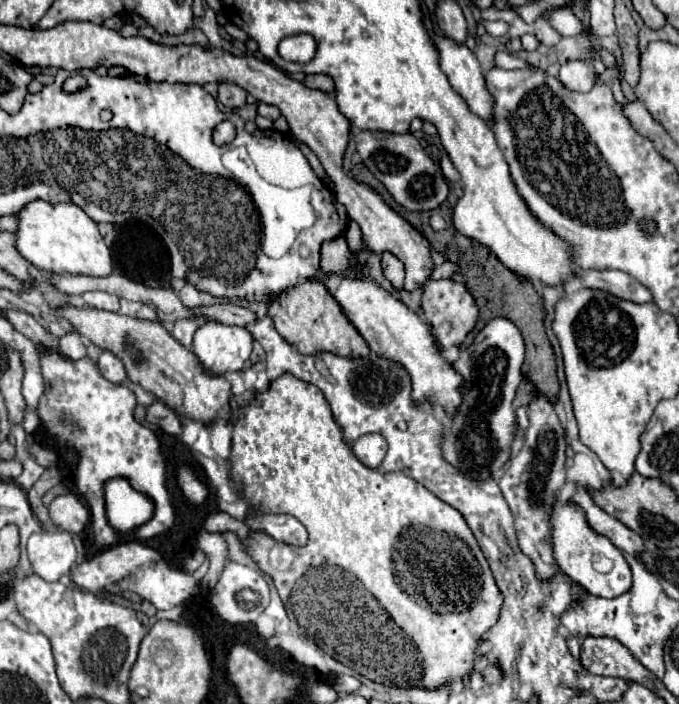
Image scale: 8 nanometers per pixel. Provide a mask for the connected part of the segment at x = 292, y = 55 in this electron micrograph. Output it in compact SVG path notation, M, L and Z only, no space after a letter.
M289 36L279 42L279 56L283 60L291 62L309 62L313 58L313 52L317 50L317 44L311 36Z

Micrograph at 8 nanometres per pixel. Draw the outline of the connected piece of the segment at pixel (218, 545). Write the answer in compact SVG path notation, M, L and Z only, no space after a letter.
M199 532L197 548L203 550L209 556L209 560L211 560L209 572L203 576L201 584L217 584L217 576L221 574L221 568L225 566L225 562L229 562L229 558L227 558L227 544L223 540L223 534Z

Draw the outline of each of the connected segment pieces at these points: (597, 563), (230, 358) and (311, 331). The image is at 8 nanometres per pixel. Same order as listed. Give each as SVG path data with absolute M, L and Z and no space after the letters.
M557 502L549 514L549 522L553 530L553 558L559 568L573 578L573 582L601 598L617 598L631 588L631 570L623 552L587 524L581 506L575 502Z
M203 324L193 338L193 354L211 376L243 370L251 350L253 336L243 326Z
M307 280L301 286L293 286L287 292L283 292L277 300L269 304L269 316L275 322L277 332L293 344L301 354L313 356L319 352L331 352L345 358L367 358L369 348L365 346L365 340L361 340L361 334L341 316L341 308L337 308L337 302L327 292L323 282Z

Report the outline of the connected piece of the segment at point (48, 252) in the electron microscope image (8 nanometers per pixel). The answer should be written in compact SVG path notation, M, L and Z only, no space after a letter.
M35 200L19 212L17 250L25 260L47 274L75 274L75 276L109 276L113 272L113 258L97 230L97 224L75 204L49 204Z

